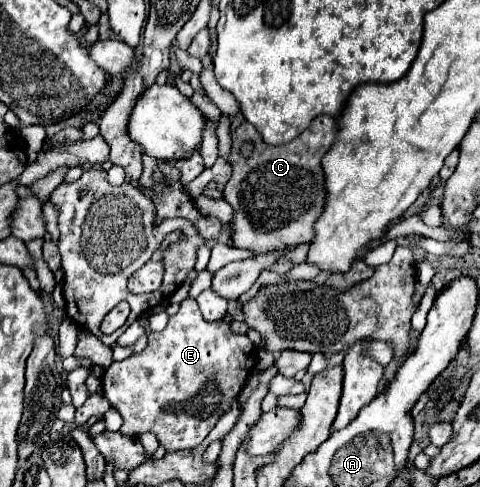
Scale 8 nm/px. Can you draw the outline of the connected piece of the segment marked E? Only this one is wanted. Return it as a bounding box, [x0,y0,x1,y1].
[101,298,253,452]

